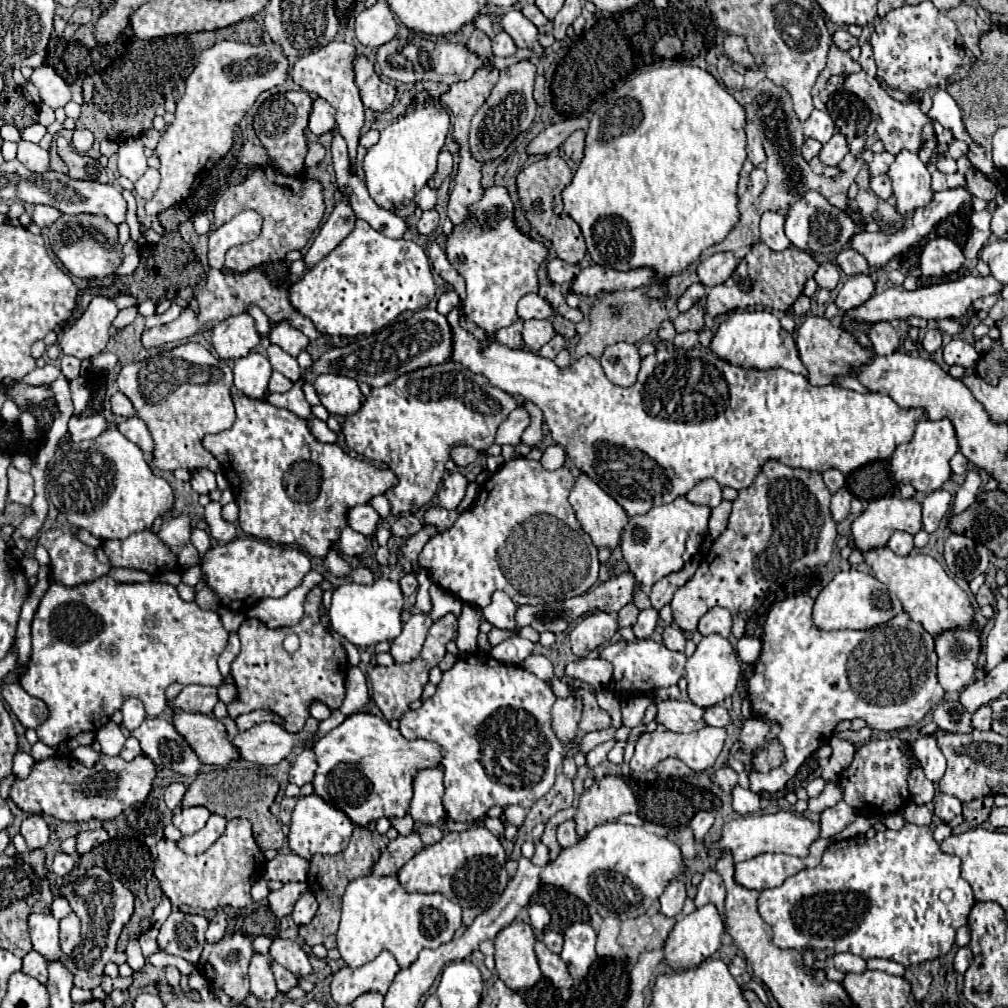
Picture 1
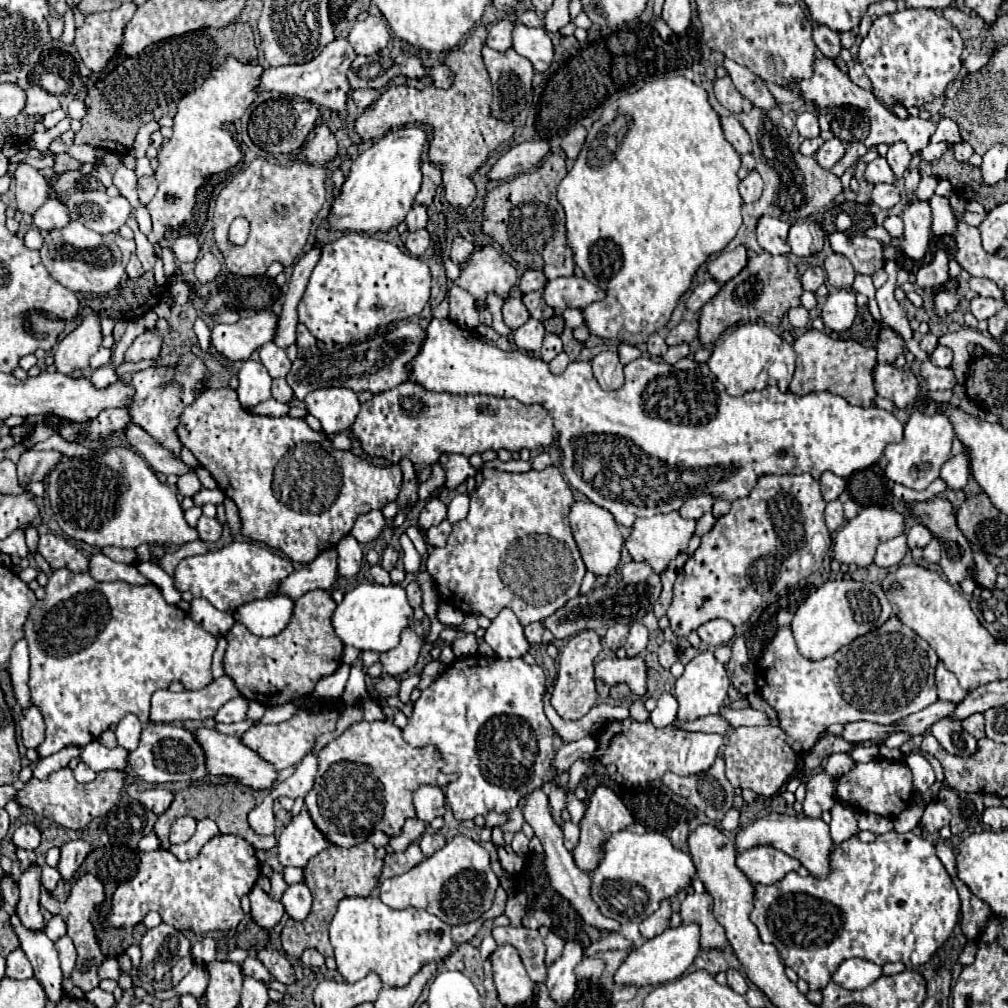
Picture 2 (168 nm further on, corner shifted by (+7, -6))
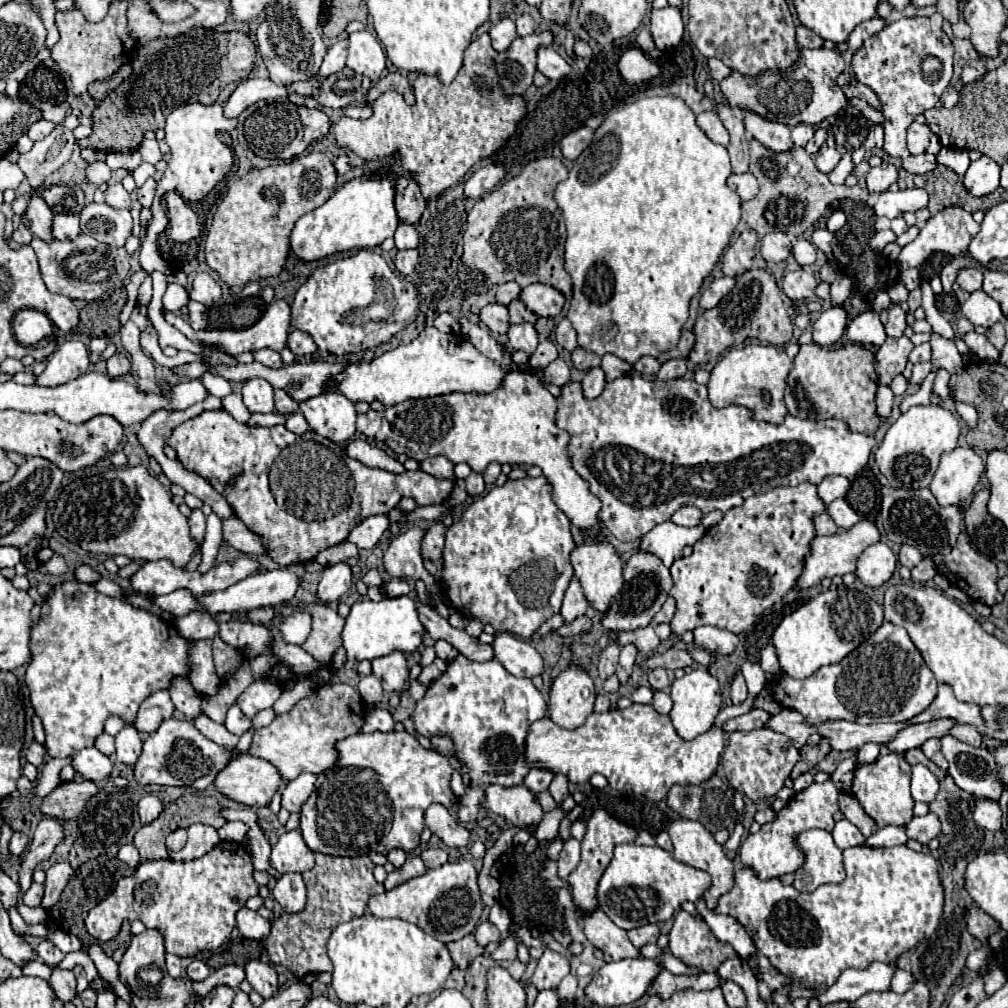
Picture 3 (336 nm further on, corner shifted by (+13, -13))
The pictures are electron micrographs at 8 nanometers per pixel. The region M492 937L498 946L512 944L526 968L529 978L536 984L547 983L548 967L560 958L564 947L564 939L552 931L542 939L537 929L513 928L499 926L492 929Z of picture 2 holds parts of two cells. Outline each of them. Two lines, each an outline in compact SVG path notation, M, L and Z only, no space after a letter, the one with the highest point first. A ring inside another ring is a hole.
M499 926L492 929L492 937L498 946L512 944L526 968L529 978L536 984L547 983L548 967L545 964L546 947L537 929Z
M551 931L547 934L547 937L543 939L543 942L546 947L545 964L549 967L552 962L560 958L565 941L563 937Z

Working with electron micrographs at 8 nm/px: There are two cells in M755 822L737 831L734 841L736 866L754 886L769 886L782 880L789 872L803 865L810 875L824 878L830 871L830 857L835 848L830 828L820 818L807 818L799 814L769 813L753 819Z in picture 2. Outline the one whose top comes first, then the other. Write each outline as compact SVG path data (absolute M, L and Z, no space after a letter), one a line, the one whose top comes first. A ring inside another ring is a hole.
M769 813L763 817L753 819L755 822L745 826L743 824L737 831L734 841L736 855L752 850L758 846L771 846L785 854L799 860L810 875L824 878L830 871L830 857L835 848L831 841L830 828L820 818L807 818L799 814Z
M758 846L736 855L736 866L754 886L769 886L789 872L798 871L801 863L771 846Z

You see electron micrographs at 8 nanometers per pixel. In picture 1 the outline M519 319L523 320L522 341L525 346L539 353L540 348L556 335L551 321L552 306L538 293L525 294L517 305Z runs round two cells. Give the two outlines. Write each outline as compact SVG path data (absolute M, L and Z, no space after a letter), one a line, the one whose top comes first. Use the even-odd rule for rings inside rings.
M538 293L525 294L520 298L517 305L519 319L551 319L554 315L552 306Z
M530 319L523 321L522 341L525 346L539 353L540 348L556 335L551 319Z

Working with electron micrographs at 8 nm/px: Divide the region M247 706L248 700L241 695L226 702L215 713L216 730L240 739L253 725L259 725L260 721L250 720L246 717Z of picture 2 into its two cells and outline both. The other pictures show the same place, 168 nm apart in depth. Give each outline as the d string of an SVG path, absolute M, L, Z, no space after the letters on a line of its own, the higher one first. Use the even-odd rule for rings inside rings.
M239 695L238 698L226 702L215 713L215 723L237 723L246 718L248 700Z
M244 718L241 722L237 723L216 723L216 730L221 732L222 734L226 734L228 736L236 736L236 738L241 738L249 728L253 725L259 725L260 721L258 720L250 720L250 718Z

